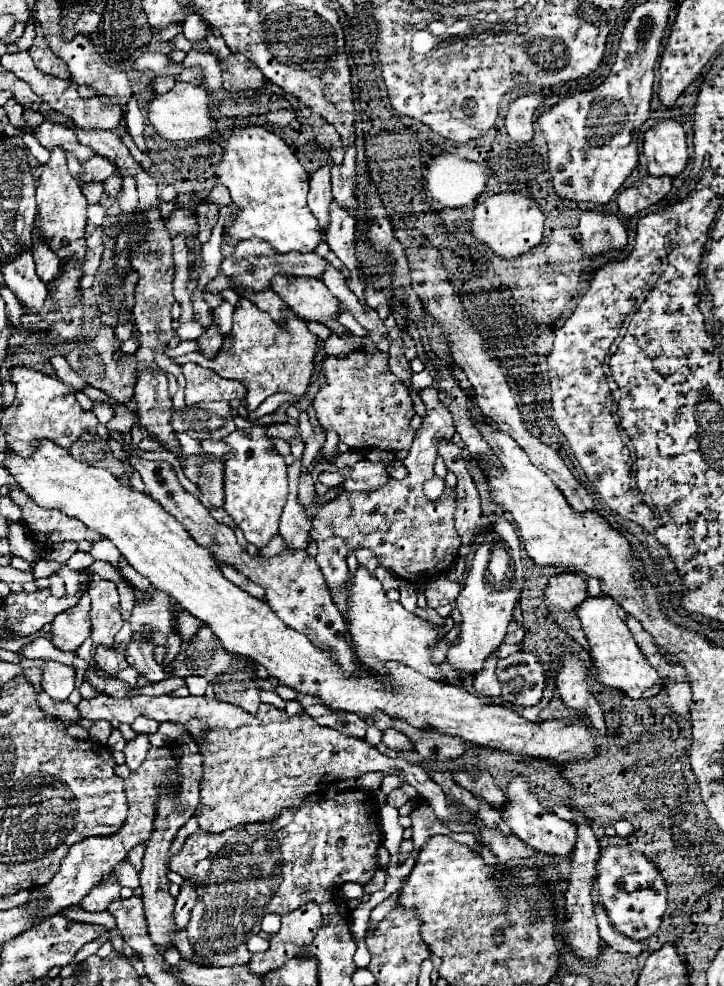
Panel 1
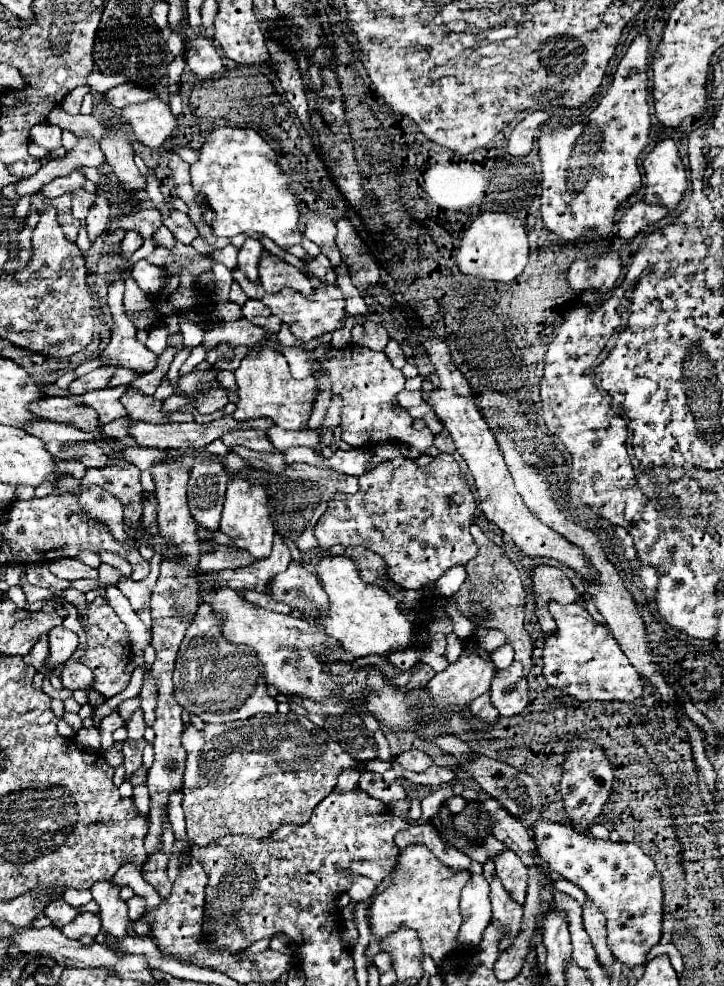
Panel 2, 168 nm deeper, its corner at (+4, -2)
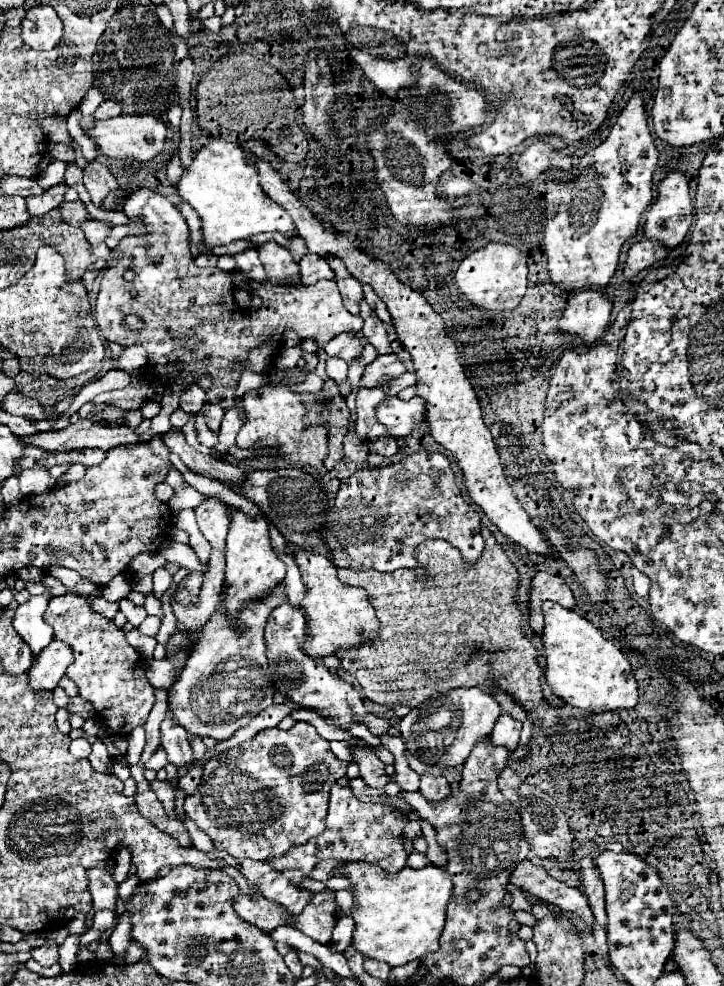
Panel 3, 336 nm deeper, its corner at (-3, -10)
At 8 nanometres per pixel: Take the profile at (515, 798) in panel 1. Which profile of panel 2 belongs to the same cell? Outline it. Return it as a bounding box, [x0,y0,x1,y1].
[534,821,662,967]

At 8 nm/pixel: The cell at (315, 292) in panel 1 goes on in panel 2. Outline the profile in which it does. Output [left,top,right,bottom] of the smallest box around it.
[258,251,314,297]

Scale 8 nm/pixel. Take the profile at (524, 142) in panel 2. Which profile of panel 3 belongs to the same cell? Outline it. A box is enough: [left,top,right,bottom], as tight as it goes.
[517,141,571,181]

